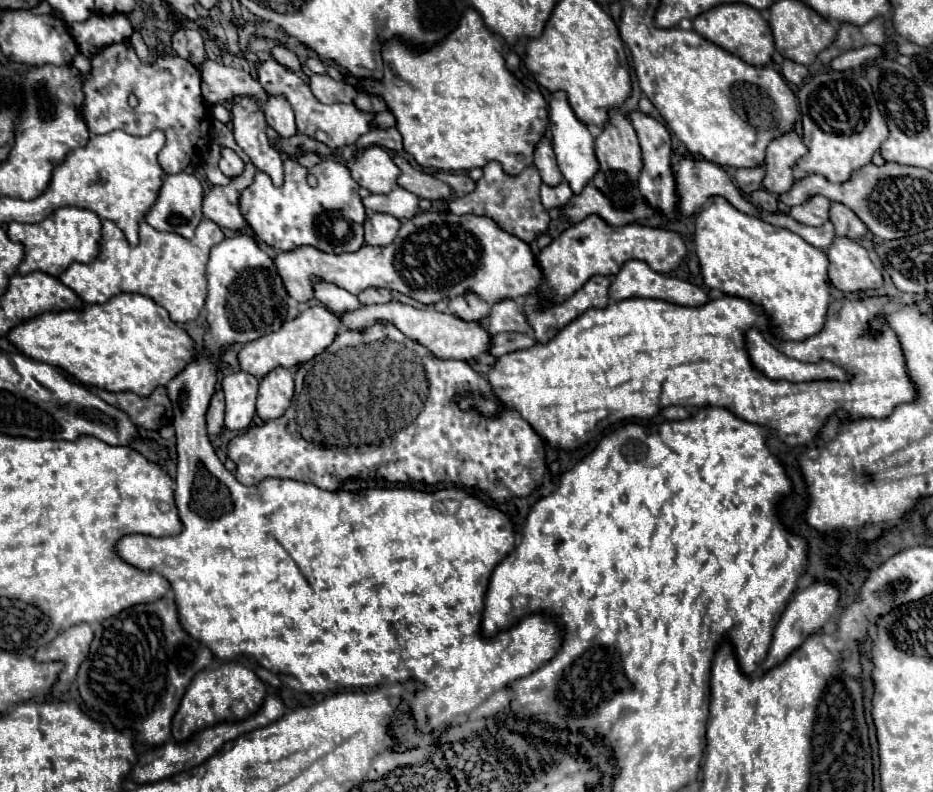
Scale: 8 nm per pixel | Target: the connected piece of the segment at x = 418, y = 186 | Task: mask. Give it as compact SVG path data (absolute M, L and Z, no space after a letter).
M393 157L393 163L401 169L401 175L397 179L397 185L407 189L409 193L417 195L419 199L449 199L451 197L451 189L449 185L445 185L443 181L439 181L433 175L427 175L415 167L409 165L407 159L403 157Z

